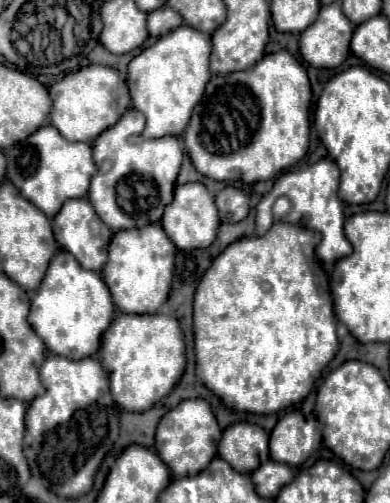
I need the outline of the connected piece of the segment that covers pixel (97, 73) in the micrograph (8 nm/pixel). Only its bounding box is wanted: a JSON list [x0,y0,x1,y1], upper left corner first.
[50,65,132,143]

